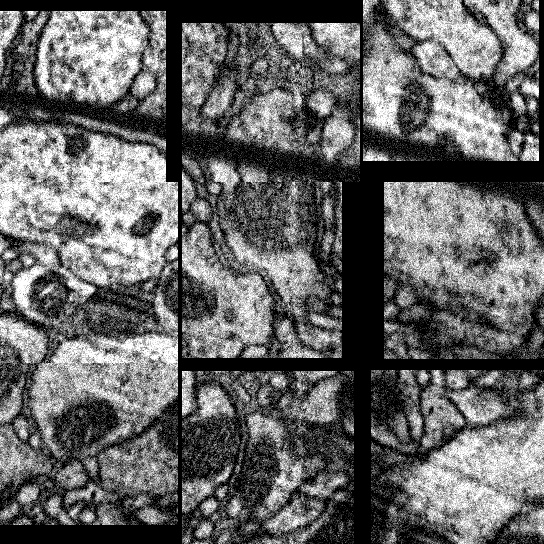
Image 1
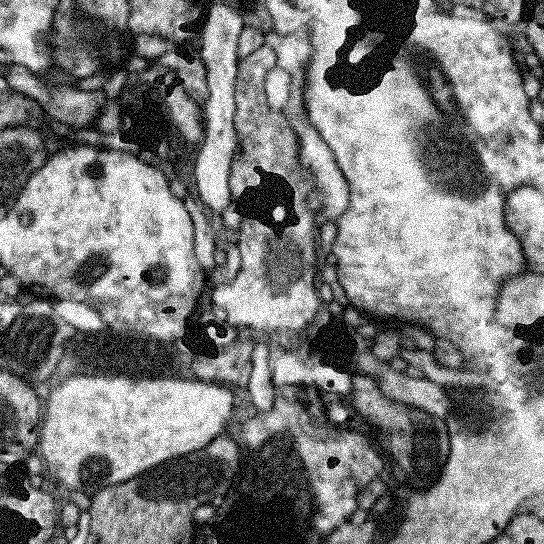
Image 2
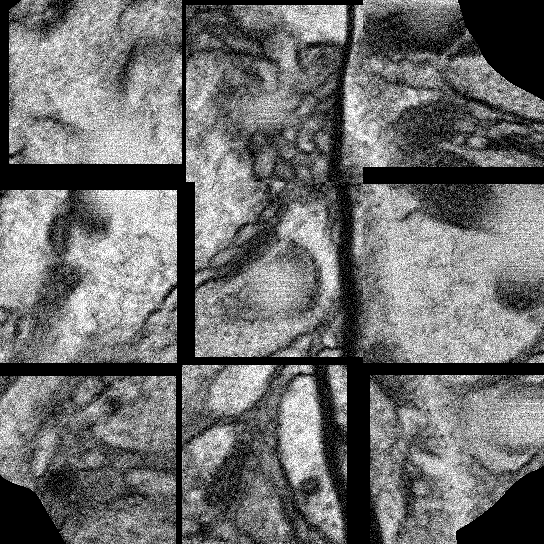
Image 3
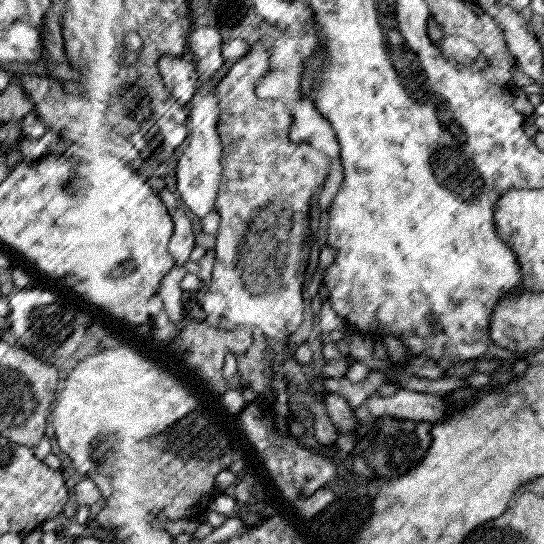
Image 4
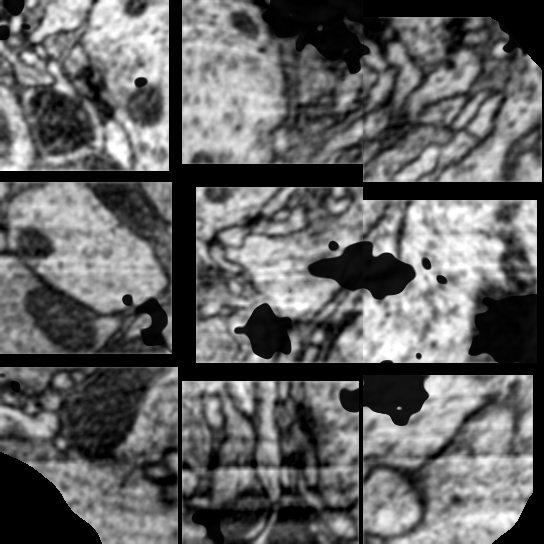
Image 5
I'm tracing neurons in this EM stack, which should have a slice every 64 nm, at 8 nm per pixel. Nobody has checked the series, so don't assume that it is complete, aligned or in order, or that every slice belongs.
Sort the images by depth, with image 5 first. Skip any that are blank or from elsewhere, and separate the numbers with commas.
5, 2, 4, 3, 1

